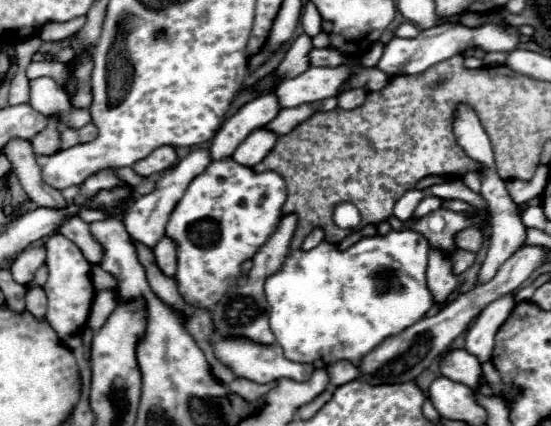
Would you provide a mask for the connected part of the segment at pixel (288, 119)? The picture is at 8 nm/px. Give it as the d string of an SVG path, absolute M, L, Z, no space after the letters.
M337 97L333 99L323 99L317 103L303 103L291 109L281 109L279 115L273 119L273 123L265 125L267 131L273 131L275 135L287 135L293 127L297 127L297 123L303 123L305 119L309 119L309 115L317 113L317 111L331 111L337 107Z

